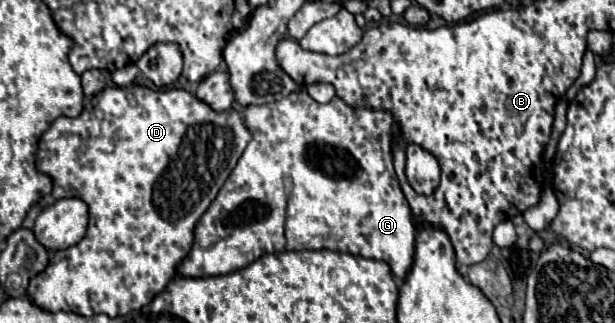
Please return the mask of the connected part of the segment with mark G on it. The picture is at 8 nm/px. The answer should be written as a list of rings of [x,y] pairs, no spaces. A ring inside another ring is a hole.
[[[302,88],[284,100],[248,106],[244,122],[252,132],[252,142],[246,146],[216,200],[198,220],[194,228],[194,244],[176,268],[180,276],[202,278],[230,274],[258,260],[266,252],[304,248],[350,252],[364,258],[384,260],[394,276],[406,278],[406,270],[410,270],[410,254],[414,254],[414,224],[410,206],[392,166],[390,138],[396,132],[396,126],[390,114],[346,106],[338,96],[326,104],[318,104]],[[282,176],[290,176],[294,182],[290,194],[284,190]]]

